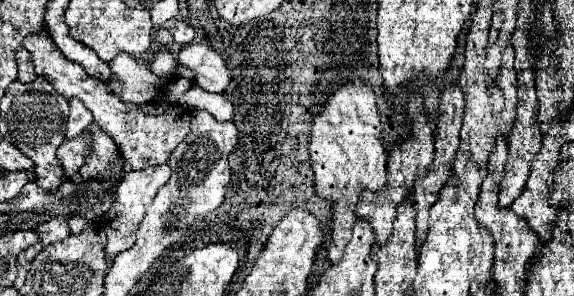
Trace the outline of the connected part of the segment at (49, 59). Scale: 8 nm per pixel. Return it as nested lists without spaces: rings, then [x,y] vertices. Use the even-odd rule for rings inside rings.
[[[45,30],[39,34],[25,36],[23,48],[31,54],[37,76],[45,78],[67,100],[79,98],[93,112],[95,122],[105,132],[109,132],[109,136],[121,148],[123,158],[131,164],[133,170],[143,170],[147,166],[165,164],[169,160],[171,152],[189,134],[189,114],[181,106],[173,106],[173,108],[169,108],[169,112],[165,112],[161,116],[147,116],[143,112],[129,112],[125,108],[125,104],[121,100],[117,100],[117,96],[107,88],[105,82],[87,76],[87,72],[79,64],[65,60],[65,56],[61,56],[59,48],[53,44],[53,40],[47,36]]]

